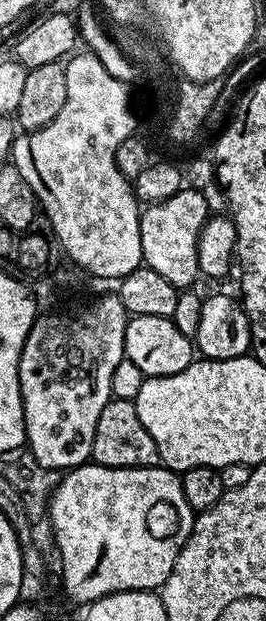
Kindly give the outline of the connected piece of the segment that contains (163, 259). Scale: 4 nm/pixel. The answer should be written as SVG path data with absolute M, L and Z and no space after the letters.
M183 187L168 199L147 204L140 213L140 247L145 268L164 275L175 289L189 290L193 286L190 284L200 277L198 233L207 216L204 195L189 187Z

